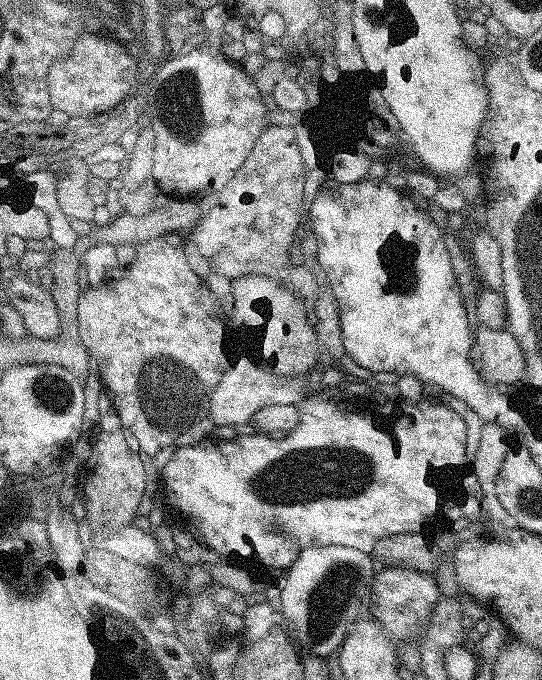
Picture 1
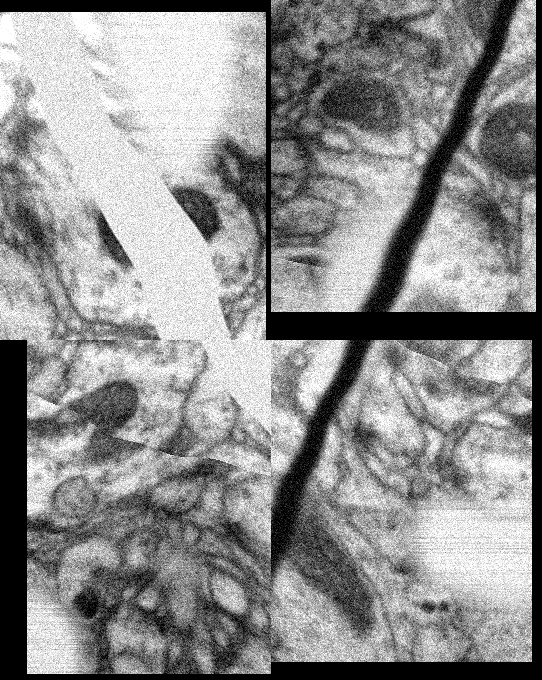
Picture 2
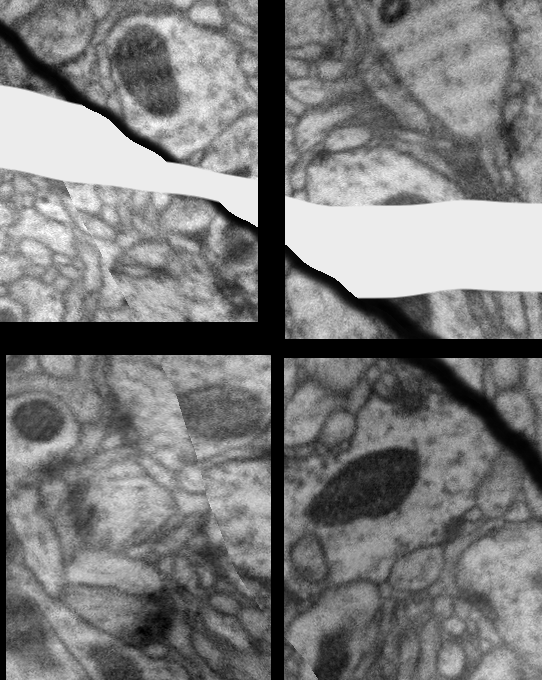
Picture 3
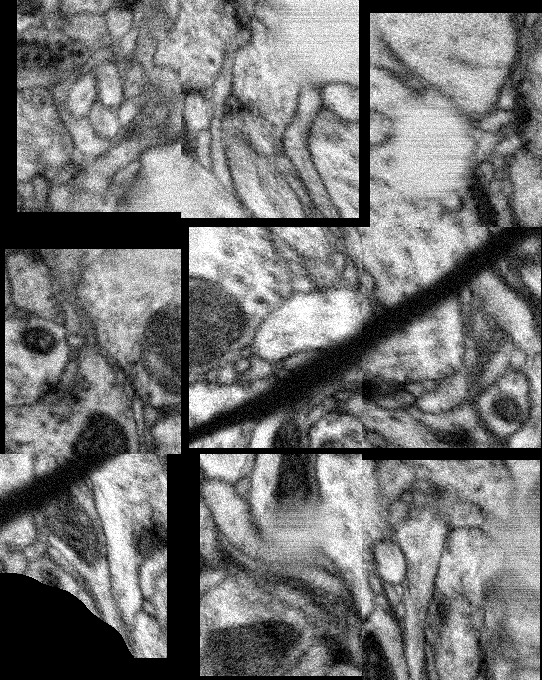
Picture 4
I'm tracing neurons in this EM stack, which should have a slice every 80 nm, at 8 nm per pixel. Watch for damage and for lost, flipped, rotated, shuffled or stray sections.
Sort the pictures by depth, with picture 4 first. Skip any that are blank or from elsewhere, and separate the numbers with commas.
4, 1, 3, 2

